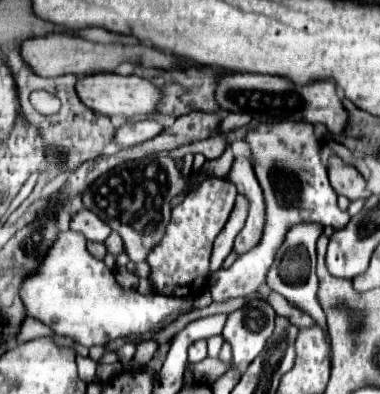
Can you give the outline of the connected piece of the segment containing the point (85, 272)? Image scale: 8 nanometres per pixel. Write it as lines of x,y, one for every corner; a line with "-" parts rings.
64,230
62,236
54,242
54,248
50,248
50,256
42,260
42,268
34,272
26,284
22,284
22,300
26,304
28,316
38,318
40,322
48,324
56,334
60,336
70,336
82,346
94,346
94,344
108,344
116,338
126,336
128,332
148,332
154,330
158,324
162,324
170,314
188,314
192,312
192,300
182,298
174,300
170,296
144,296
136,288
124,290
116,280
112,270
102,262
96,260
88,250
86,250
86,238
78,232

